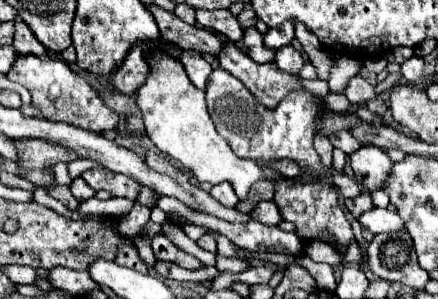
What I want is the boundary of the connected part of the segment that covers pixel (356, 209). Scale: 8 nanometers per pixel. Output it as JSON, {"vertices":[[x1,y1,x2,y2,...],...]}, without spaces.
{"vertices":[[364,192,362,196,358,196,358,198,354,198,354,200,346,200,346,208,350,210,350,214,352,214,354,218,358,218,362,212,370,212,370,210,374,208,374,204,372,204,370,194]]}

